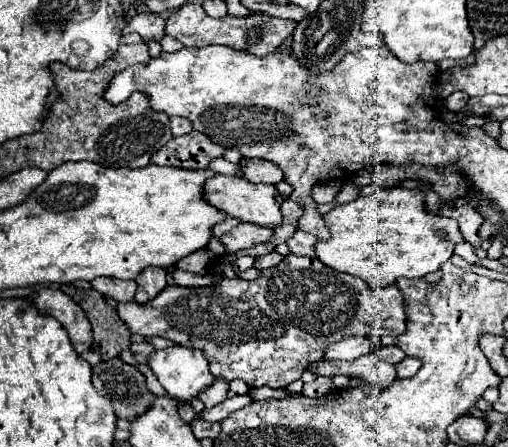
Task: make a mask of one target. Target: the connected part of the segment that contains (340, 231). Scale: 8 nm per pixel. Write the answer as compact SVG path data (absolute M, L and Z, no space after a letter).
M386 188L370 196L360 196L354 202L340 204L324 214L324 222L330 228L328 240L318 240L314 244L316 256L328 268L344 274L352 274L368 282L370 288L386 288L394 284L398 278L422 278L430 272L436 272L442 262L446 262L454 254L454 246L462 242L462 234L458 230L458 222L446 216L430 216L424 210L424 192L414 188Z

